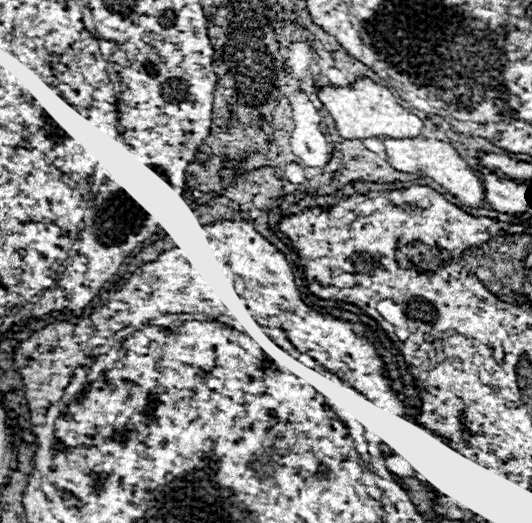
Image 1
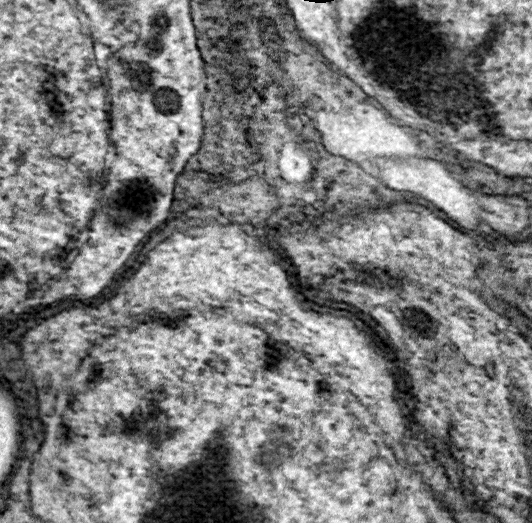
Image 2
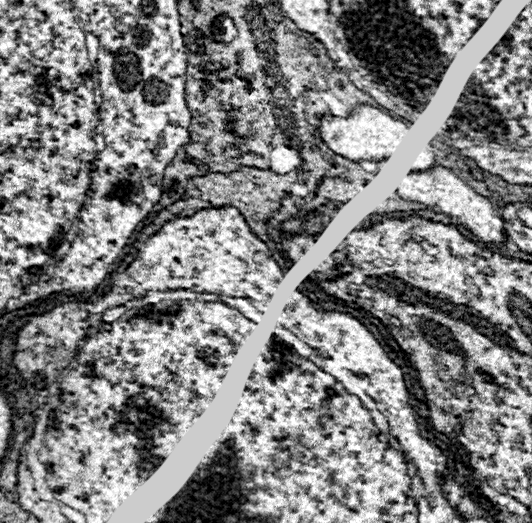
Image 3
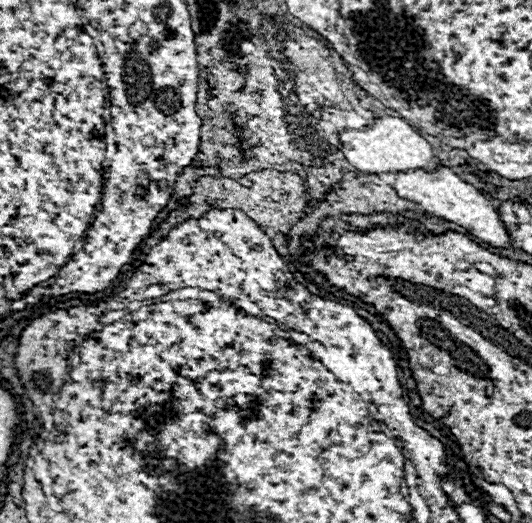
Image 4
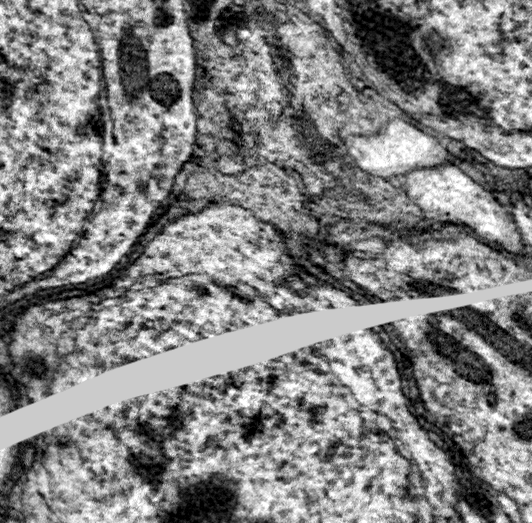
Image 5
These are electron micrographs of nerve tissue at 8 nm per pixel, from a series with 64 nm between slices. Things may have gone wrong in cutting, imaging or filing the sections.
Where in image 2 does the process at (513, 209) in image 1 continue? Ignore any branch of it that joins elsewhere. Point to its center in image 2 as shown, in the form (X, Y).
(507, 216)

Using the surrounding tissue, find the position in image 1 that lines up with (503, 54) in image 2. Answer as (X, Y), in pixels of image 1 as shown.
(518, 37)

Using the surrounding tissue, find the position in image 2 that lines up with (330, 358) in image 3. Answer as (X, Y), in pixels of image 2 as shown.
(324, 353)

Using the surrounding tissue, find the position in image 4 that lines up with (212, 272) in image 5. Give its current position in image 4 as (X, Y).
(215, 282)

